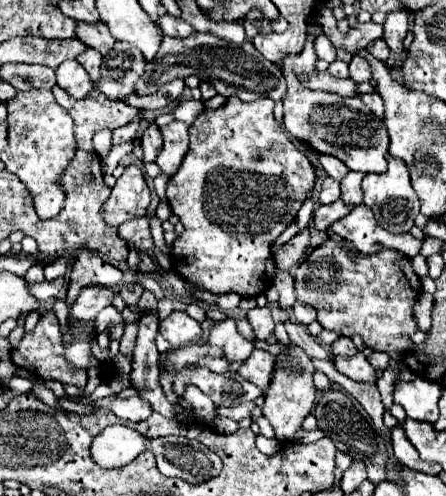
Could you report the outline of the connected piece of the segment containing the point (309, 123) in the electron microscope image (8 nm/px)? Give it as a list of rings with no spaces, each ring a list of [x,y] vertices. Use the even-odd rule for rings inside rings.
[[[320,24],[308,26],[308,38],[300,54],[282,58],[282,76],[288,84],[284,96],[284,128],[296,140],[306,142],[312,150],[320,154],[332,154],[342,160],[350,170],[358,172],[384,172],[386,168],[386,152],[388,152],[388,134],[382,120],[378,120],[368,108],[360,102],[360,98],[342,98],[332,92],[308,90],[302,86],[300,76],[310,76],[316,72],[316,50],[314,42],[322,34]]]

